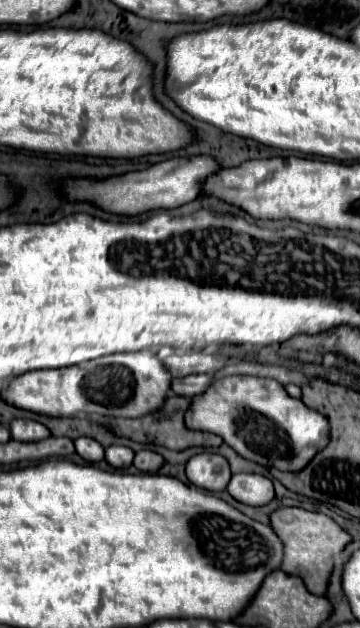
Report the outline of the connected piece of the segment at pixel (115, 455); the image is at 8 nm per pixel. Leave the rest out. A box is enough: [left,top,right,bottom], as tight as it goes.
[106,445,134,469]

